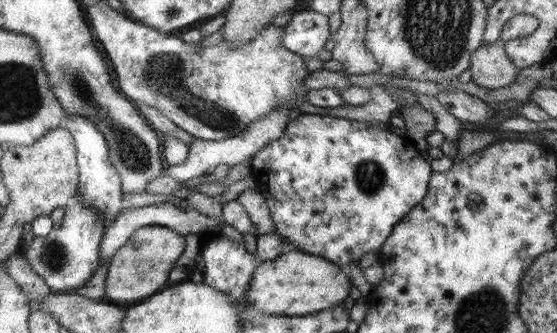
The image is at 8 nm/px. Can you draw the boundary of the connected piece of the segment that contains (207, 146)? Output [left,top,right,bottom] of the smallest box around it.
[164,110,291,182]

